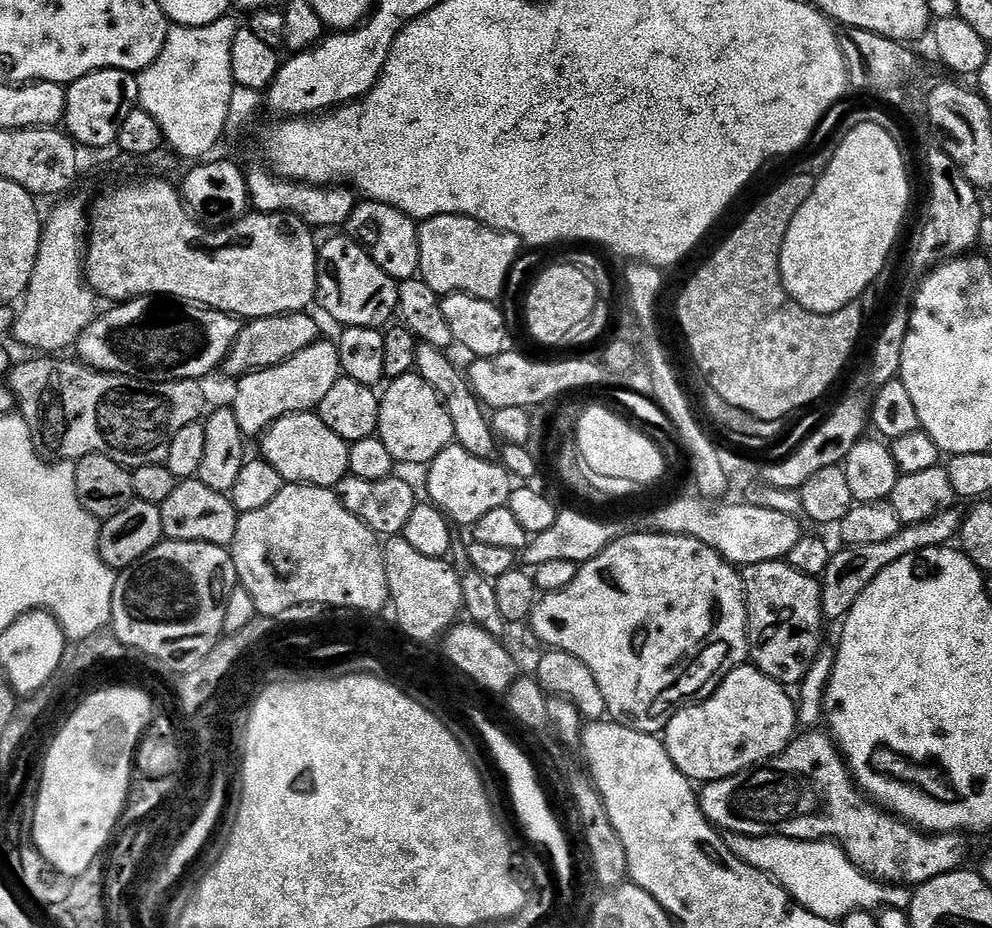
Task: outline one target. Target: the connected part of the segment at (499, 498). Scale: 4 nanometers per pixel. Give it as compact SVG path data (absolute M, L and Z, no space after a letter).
M455 442L449 444L446 450L442 450L442 454L438 454L432 463L427 465L426 472L427 499L437 508L441 508L444 515L456 526L471 526L489 510L505 507L514 487L513 477L508 475L503 464L492 458L478 458Z

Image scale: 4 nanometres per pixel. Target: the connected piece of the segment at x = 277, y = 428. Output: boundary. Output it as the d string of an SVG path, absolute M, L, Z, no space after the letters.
M315 411L295 412L289 416L278 418L263 433L264 452L263 460L282 478L290 484L313 484L319 488L335 489L336 483L349 475L348 450L349 441L338 438L326 422Z

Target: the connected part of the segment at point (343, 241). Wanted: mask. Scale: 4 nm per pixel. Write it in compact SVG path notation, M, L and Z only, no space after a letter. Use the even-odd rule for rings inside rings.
M332 234L328 241L318 248L316 266L316 290L318 304L321 304L344 328L379 328L383 329L391 316L397 315L399 283L362 245L347 234Z

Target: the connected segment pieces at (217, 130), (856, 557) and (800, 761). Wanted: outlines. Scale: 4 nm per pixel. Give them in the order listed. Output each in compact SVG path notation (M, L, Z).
M235 15L223 16L220 20L210 22L206 26L172 26L168 29L168 37L151 66L136 76L139 107L147 110L158 122L167 147L172 147L180 156L196 162L201 158L213 155L216 143L226 135L227 118L230 114L230 100L234 81L230 66L230 50L234 46L234 34L238 27Z
M955 507L942 514L936 514L934 518L930 518L926 522L901 527L900 532L894 534L894 538L890 538L886 542L874 542L867 546L849 544L840 546L840 549L837 547L820 580L821 617L825 621L842 622L850 614L854 602L858 602L862 590L866 590L866 586L870 586L870 582L874 582L874 578L878 578L878 574L882 574L882 570L886 570L886 566L890 566L894 562L898 562L898 558L906 558L906 554L914 554L918 550L943 548L951 545L960 535L961 519L961 509Z
M812 730L807 733L809 736L797 735L784 751L779 752L772 759L764 761L763 764L757 764L755 768L747 768L746 771L734 774L730 778L722 778L721 780L705 783L703 785L704 792L702 788L702 807L708 823L717 829L723 830L725 833L737 836L751 836L753 838L788 836L792 840L831 840L844 849L844 852L856 863L856 867L860 871L869 873L881 881L899 882L905 886L919 886L928 880L933 880L936 876L957 871L963 865L960 863L964 860L964 848L960 845L961 837L959 835L925 834L923 831L917 830L905 821L889 814L883 807L873 803L871 799L865 798L860 789L856 787L852 774L848 770L848 765L845 764L843 756L840 754L840 749L836 747L831 735L825 734L823 731L821 732L820 730Z

